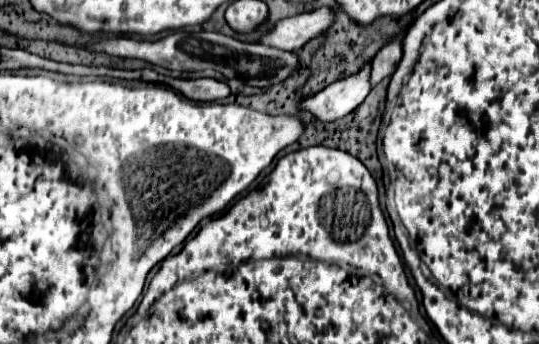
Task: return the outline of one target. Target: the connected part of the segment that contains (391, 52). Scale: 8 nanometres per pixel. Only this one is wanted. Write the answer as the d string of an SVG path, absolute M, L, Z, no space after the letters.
M401 36L397 40L389 42L387 46L383 46L379 50L379 54L373 58L371 78L369 78L371 86L377 86L383 78L391 76L399 64L399 60L401 60Z

